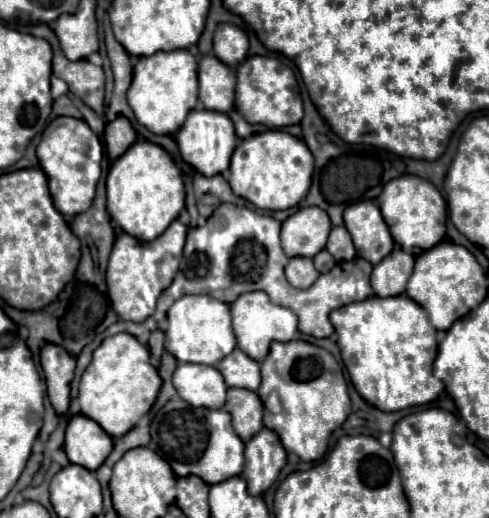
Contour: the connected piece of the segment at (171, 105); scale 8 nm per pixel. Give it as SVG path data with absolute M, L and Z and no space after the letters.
M189 50L159 52L143 56L135 64L133 82L127 92L129 106L139 124L155 134L175 134L183 126L189 110L197 108L197 60Z

